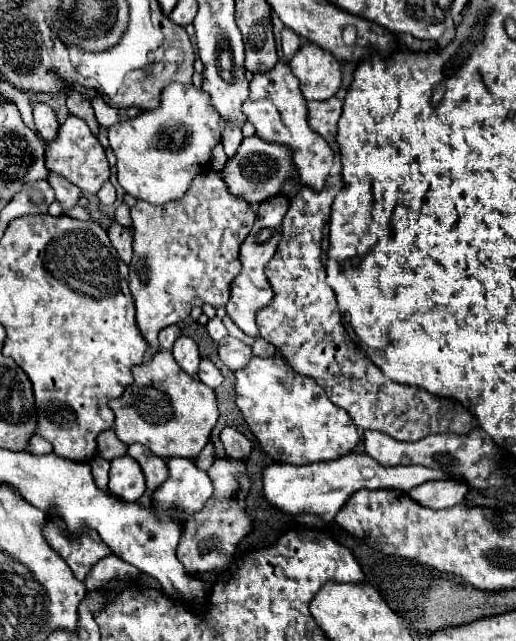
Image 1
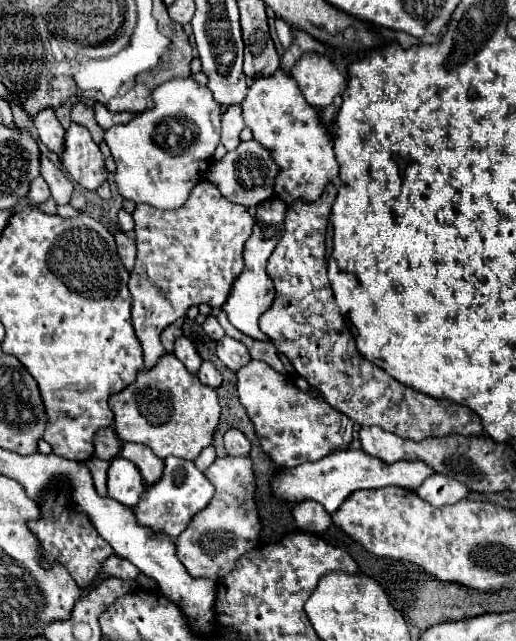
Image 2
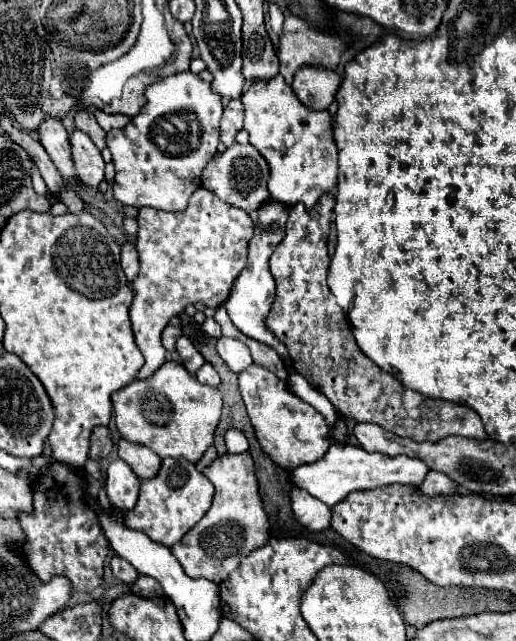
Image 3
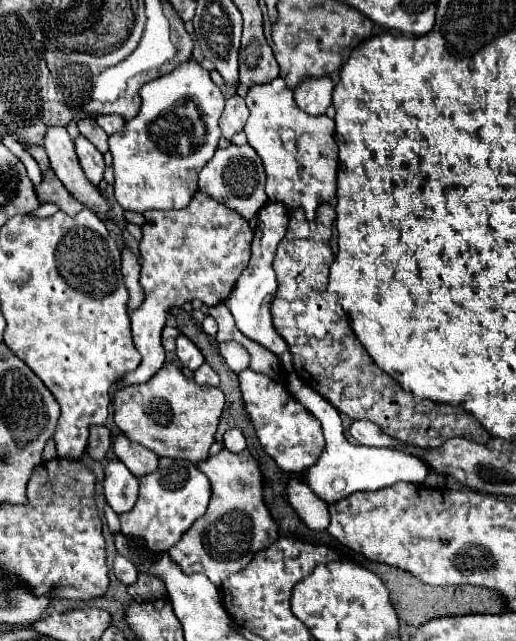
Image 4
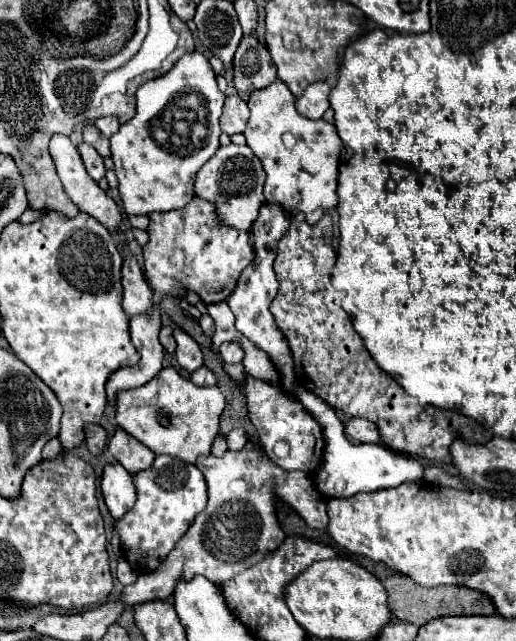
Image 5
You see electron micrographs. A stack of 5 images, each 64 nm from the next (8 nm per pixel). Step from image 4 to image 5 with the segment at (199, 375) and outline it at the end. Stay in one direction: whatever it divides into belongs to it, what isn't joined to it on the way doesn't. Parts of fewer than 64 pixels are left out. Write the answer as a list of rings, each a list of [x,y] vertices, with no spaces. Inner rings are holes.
[[[206,366],[198,368],[196,372],[192,372],[192,374],[190,374],[190,380],[192,380],[196,386],[214,386],[214,384],[216,384],[214,374],[212,374]]]

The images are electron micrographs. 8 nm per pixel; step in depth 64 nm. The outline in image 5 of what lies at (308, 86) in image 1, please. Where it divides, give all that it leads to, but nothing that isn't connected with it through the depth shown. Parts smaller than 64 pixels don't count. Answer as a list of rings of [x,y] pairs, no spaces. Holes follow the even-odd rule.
[[[316,82],[308,90],[304,90],[304,94],[296,100],[296,110],[306,118],[318,120],[330,108],[328,94],[330,86],[326,82]]]

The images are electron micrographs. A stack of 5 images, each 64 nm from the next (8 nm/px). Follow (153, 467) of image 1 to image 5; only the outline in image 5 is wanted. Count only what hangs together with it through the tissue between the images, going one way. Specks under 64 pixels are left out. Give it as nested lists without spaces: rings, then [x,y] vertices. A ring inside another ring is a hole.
[[[118,428],[116,434],[110,438],[108,450],[130,474],[136,474],[144,468],[150,468],[150,464],[156,456],[144,444],[140,444],[132,436],[128,436],[128,432],[124,432],[122,428]]]

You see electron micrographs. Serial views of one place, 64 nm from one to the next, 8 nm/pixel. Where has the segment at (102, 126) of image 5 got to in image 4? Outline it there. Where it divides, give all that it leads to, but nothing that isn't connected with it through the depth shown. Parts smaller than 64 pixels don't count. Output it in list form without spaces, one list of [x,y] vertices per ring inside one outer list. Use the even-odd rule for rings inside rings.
[[[108,114],[108,116],[96,116],[96,122],[98,126],[110,136],[110,134],[116,134],[120,132],[120,128],[124,128],[124,120],[118,116],[118,114]]]

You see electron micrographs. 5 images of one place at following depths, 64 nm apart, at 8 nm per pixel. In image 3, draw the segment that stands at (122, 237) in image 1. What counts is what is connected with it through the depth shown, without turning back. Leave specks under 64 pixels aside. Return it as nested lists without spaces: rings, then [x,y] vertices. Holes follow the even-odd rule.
[[[126,242],[122,246],[122,260],[120,260],[120,264],[122,264],[122,270],[124,270],[126,278],[128,278],[128,284],[132,284],[132,280],[138,276],[138,252],[136,252],[134,244]]]

